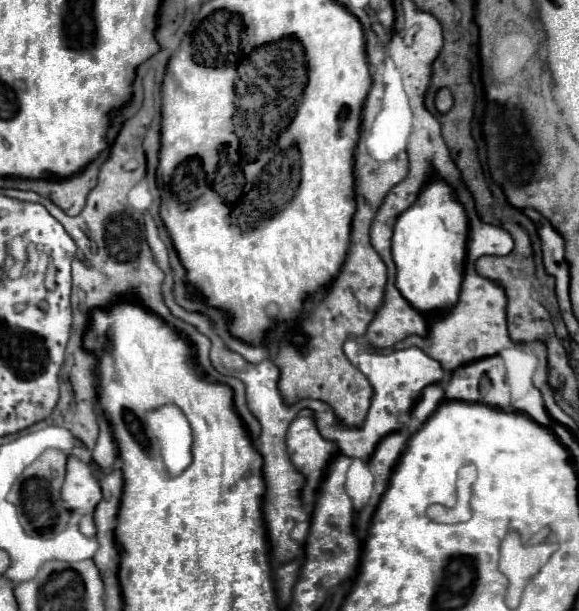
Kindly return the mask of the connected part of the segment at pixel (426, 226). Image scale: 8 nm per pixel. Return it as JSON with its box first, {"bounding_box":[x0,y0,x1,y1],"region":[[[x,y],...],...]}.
{"bounding_box":[393,178,467,312],"region":[[[433,178],[395,224],[393,260],[397,264],[397,288],[403,298],[419,312],[433,312],[455,304],[463,278],[463,262],[467,248],[467,214],[457,202],[453,188],[441,178]]]}

